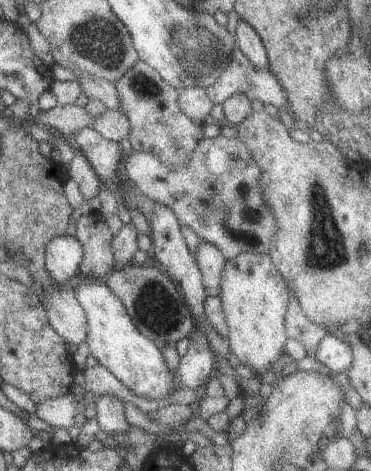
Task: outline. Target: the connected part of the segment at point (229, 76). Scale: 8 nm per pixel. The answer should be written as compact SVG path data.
M233 50L229 66L211 86L203 90L213 104L223 104L227 98L243 94L251 102L259 100L261 104L271 104L277 110L287 108L287 94L275 74L267 66L253 66L239 50Z

